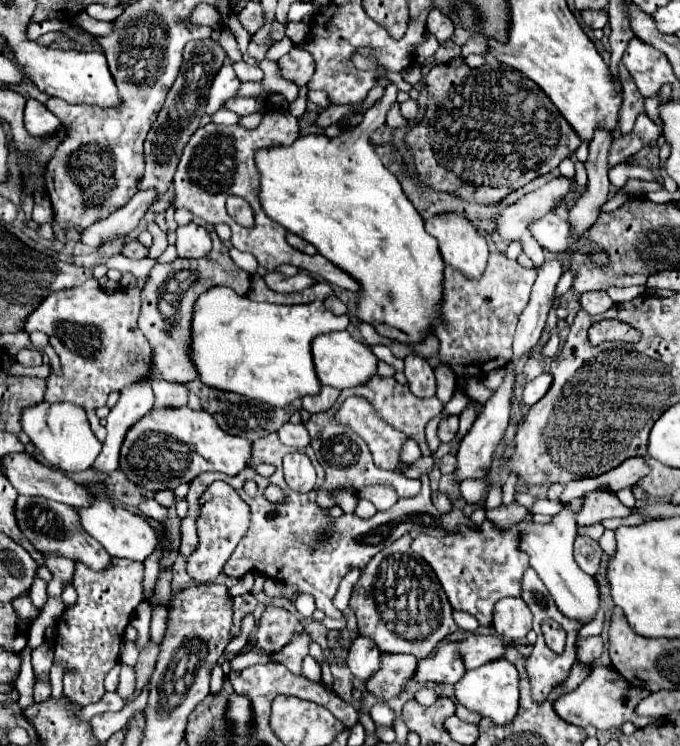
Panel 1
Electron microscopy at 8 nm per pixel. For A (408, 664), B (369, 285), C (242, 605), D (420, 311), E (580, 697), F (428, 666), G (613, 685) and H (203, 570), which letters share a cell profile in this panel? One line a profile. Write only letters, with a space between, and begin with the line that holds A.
A
B D
C
E G
F
H

